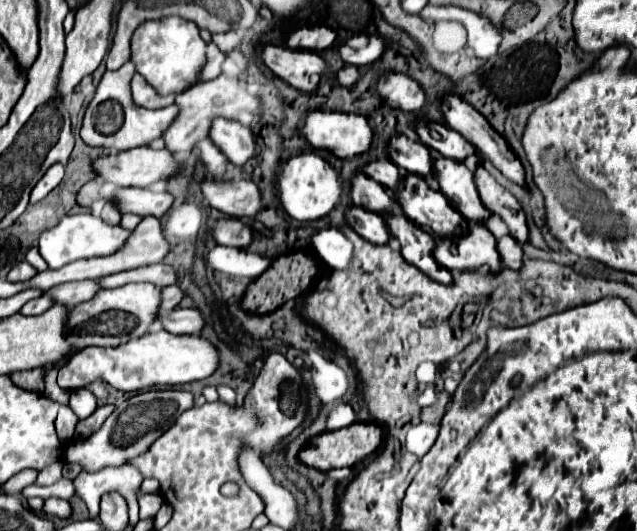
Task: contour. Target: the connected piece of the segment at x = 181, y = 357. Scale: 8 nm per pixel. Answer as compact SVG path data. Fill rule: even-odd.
M165 330L143 334L137 340L129 340L125 346L115 348L85 348L77 352L67 366L59 368L57 382L65 390L79 390L97 380L123 390L137 392L153 386L179 386L211 376L219 366L217 350L201 336L177 336Z

